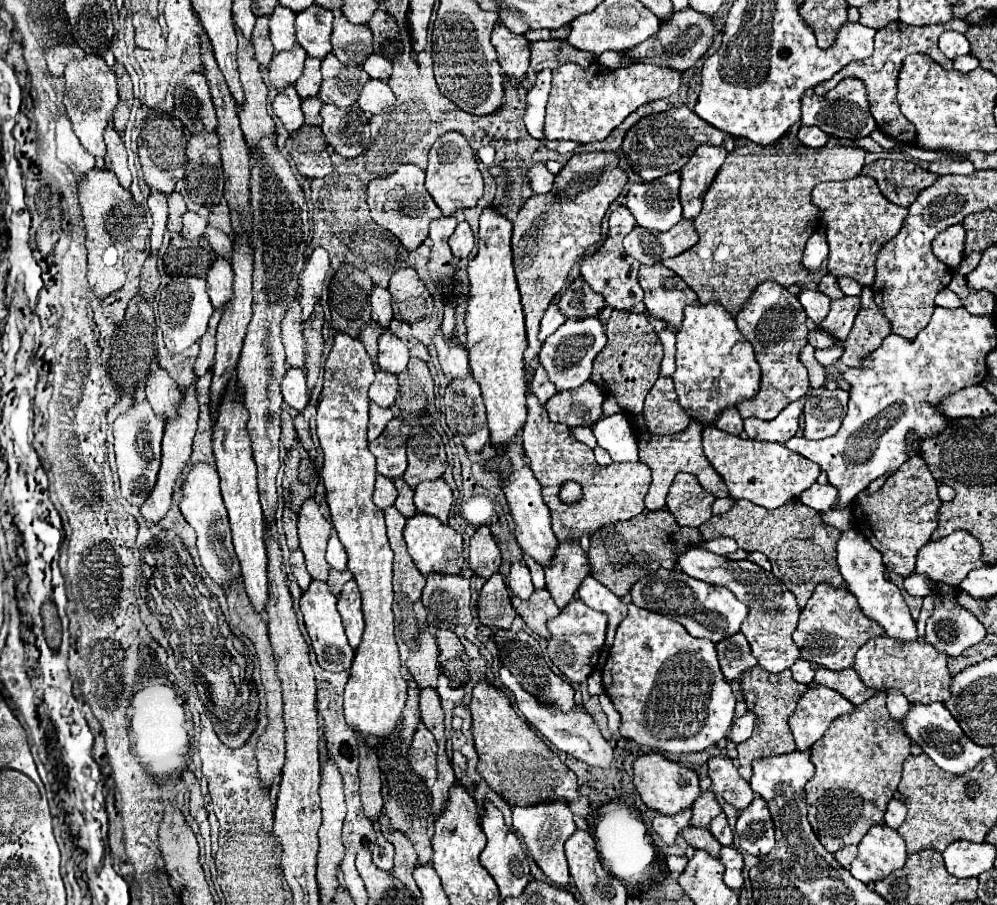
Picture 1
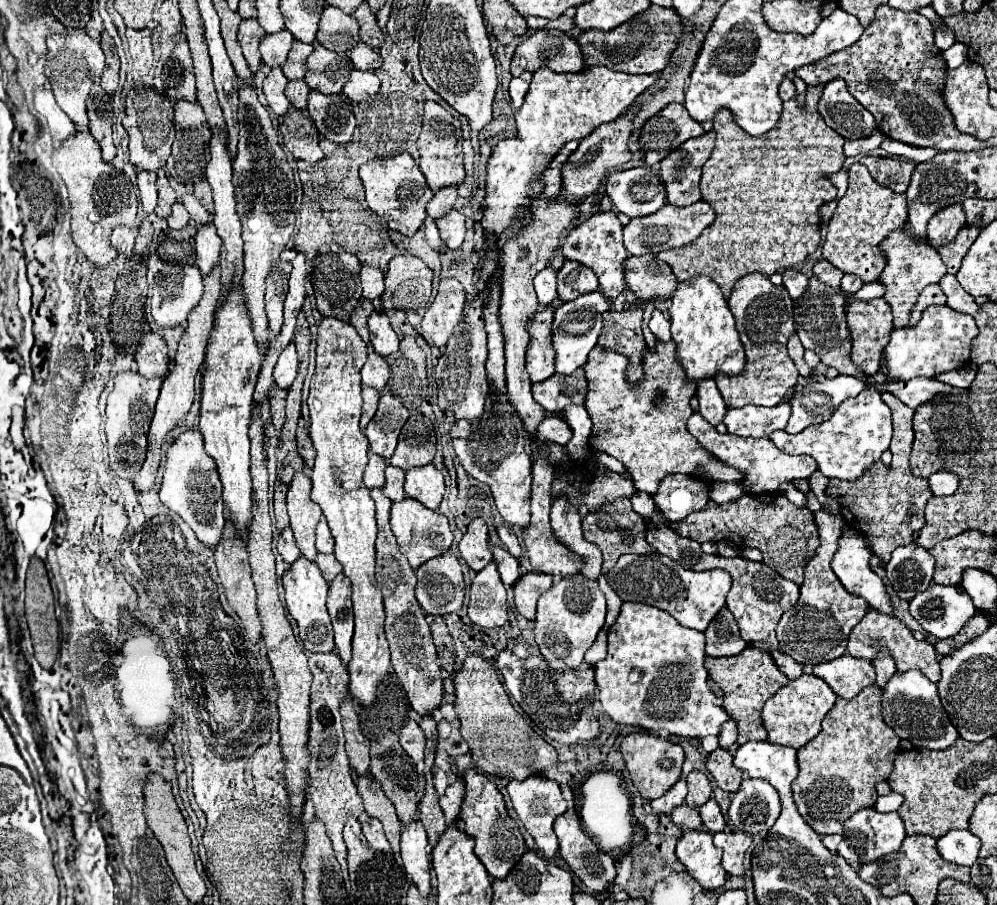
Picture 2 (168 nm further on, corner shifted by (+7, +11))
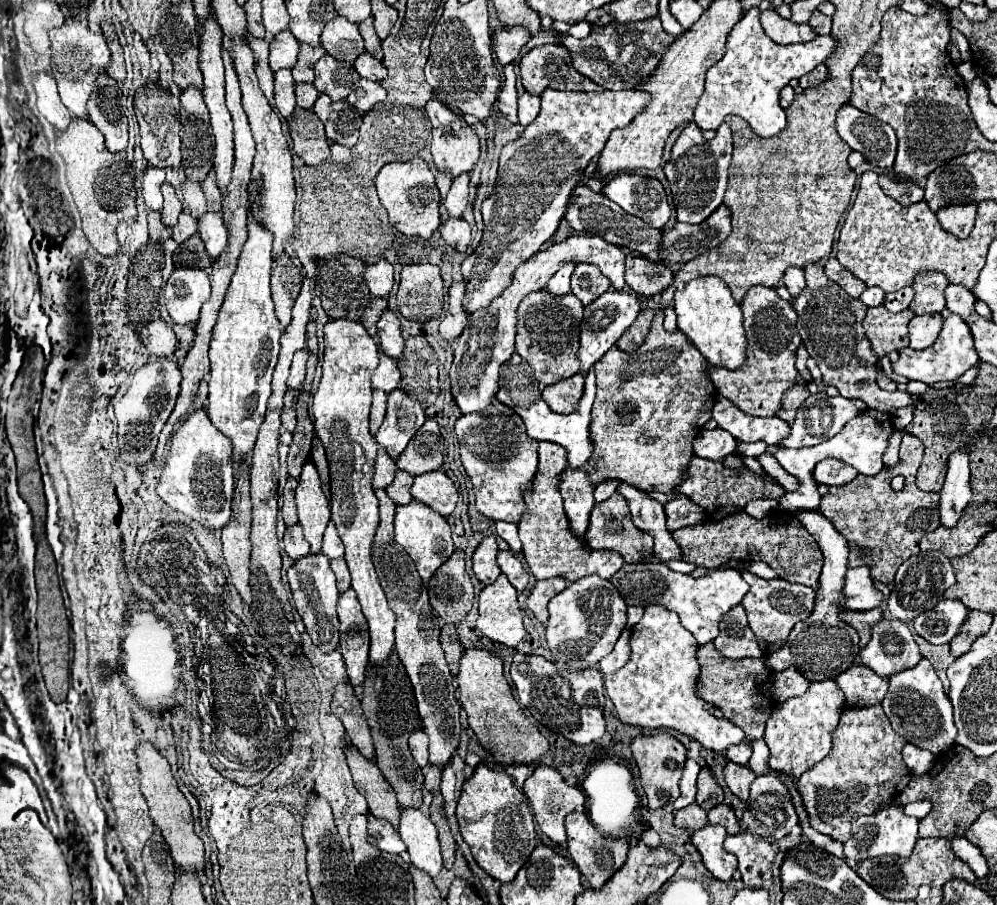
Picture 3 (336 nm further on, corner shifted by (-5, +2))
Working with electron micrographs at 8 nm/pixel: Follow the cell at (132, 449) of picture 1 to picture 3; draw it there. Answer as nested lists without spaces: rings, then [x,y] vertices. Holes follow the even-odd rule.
[[[170,359],[150,361],[134,373],[132,385],[128,387],[126,395],[114,405],[118,421],[118,453],[124,463],[144,471],[146,465],[152,461],[158,435],[174,409],[180,391],[180,381],[182,381],[180,369]]]

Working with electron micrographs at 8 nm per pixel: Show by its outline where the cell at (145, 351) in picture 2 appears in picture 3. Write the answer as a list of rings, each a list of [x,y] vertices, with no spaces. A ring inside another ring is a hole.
[[[164,319],[150,321],[148,325],[142,327],[140,335],[142,335],[142,343],[144,343],[150,357],[154,357],[154,359],[174,357],[176,337],[174,337],[174,331],[170,329],[170,325],[166,325]]]

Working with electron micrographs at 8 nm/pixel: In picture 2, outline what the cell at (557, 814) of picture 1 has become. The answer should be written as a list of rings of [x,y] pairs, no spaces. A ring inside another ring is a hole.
[[[528,776],[526,780],[510,780],[506,788],[508,788],[508,794],[512,798],[514,810],[518,812],[526,830],[534,836],[534,840],[538,844],[538,850],[546,858],[554,858],[554,854],[558,852],[558,838],[552,830],[552,824],[554,824],[556,816],[566,812],[566,800],[562,798],[560,786],[554,780],[548,780],[544,776]]]

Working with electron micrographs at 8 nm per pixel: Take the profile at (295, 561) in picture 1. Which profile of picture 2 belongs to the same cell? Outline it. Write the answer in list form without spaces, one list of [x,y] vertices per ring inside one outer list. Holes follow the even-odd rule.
[[[286,526],[280,532],[280,538],[278,538],[278,544],[276,546],[278,546],[278,552],[280,552],[280,556],[284,558],[286,564],[292,564],[300,556],[300,550],[298,550],[298,546],[294,542],[294,536],[292,536],[290,526]]]

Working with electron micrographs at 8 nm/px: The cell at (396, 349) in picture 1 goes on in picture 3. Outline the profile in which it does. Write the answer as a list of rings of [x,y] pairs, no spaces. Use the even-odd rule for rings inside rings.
[[[386,309],[378,321],[378,339],[380,339],[380,347],[382,347],[384,355],[398,359],[404,353],[404,339],[402,339],[402,331],[400,331],[400,321],[390,309]]]

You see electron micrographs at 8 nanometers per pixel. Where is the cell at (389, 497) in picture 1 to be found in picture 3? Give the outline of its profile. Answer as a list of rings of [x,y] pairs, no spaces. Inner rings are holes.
[[[380,447],[378,449],[378,459],[376,459],[376,473],[374,473],[374,479],[372,479],[374,489],[386,489],[388,485],[392,485],[396,469],[398,467],[396,467],[394,459],[390,459],[388,453]]]

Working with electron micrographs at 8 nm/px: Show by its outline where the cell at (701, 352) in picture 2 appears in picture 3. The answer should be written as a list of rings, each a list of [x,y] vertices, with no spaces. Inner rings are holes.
[[[700,277],[690,283],[680,283],[674,293],[674,311],[678,315],[680,331],[684,331],[684,335],[696,345],[708,365],[734,371],[746,363],[746,333],[742,325],[742,311],[722,279]]]

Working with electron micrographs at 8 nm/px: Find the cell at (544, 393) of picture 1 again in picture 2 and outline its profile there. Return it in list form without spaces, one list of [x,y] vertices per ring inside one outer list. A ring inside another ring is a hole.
[[[556,298],[548,306],[540,306],[528,324],[528,348],[526,348],[526,370],[532,382],[542,382],[554,374],[554,348],[552,348],[552,320],[560,300]]]

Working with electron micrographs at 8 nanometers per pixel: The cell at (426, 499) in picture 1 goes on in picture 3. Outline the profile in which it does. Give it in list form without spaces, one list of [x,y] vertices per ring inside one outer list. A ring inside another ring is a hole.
[[[442,469],[414,477],[412,497],[416,501],[422,501],[442,517],[448,517],[458,503],[456,487]]]

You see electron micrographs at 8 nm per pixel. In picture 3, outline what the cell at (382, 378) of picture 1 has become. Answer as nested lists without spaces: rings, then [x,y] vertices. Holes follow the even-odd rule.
[[[384,353],[380,355],[380,365],[376,367],[374,375],[372,375],[372,387],[380,389],[384,393],[392,393],[400,383],[400,371],[398,371],[398,363],[392,357],[386,357]]]

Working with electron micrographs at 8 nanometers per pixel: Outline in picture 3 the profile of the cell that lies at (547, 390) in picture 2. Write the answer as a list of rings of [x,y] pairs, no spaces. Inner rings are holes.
[[[580,373],[560,383],[548,385],[542,391],[542,399],[554,413],[572,413],[584,395],[584,377]]]

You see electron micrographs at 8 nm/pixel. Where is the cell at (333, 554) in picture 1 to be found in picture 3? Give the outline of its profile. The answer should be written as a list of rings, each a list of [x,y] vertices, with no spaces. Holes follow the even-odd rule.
[[[330,523],[326,533],[324,533],[324,545],[322,545],[322,553],[328,557],[328,559],[340,559],[344,557],[344,543],[342,539],[338,537],[336,533],[336,527]]]

